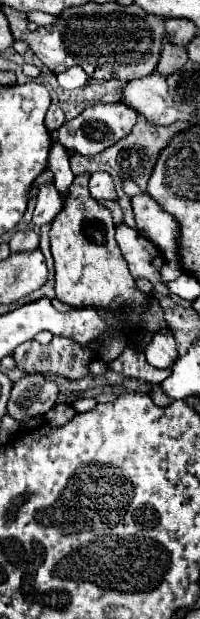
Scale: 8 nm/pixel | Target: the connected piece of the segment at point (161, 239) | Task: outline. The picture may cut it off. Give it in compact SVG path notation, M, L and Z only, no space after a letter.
M140 193L132 197L132 207L136 215L136 229L148 237L154 245L158 245L160 253L166 261L174 261L180 265L180 225L178 221L166 213L148 193Z

